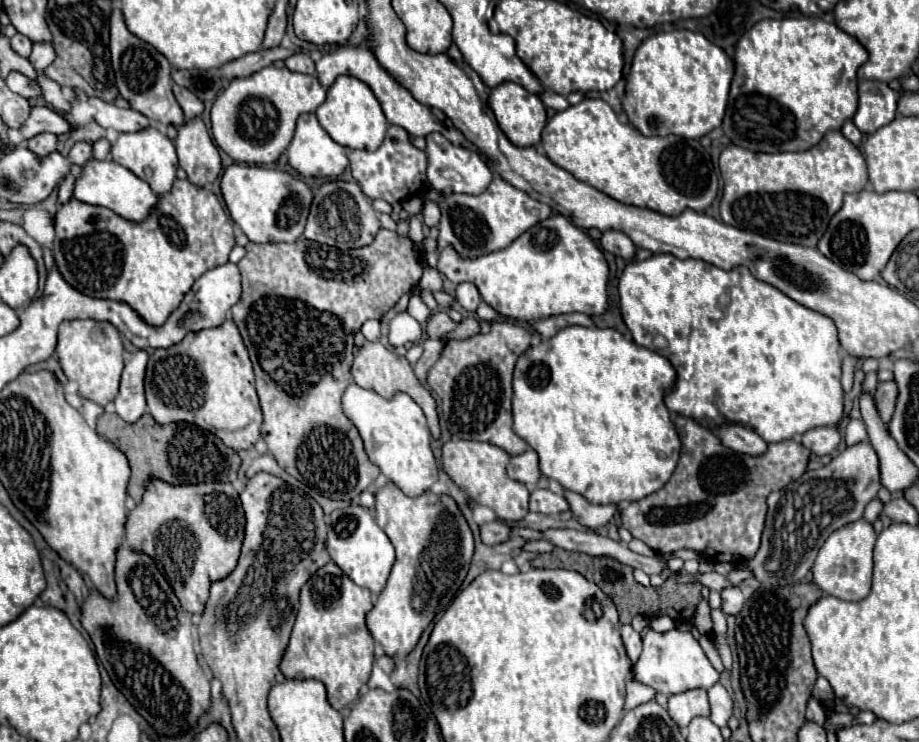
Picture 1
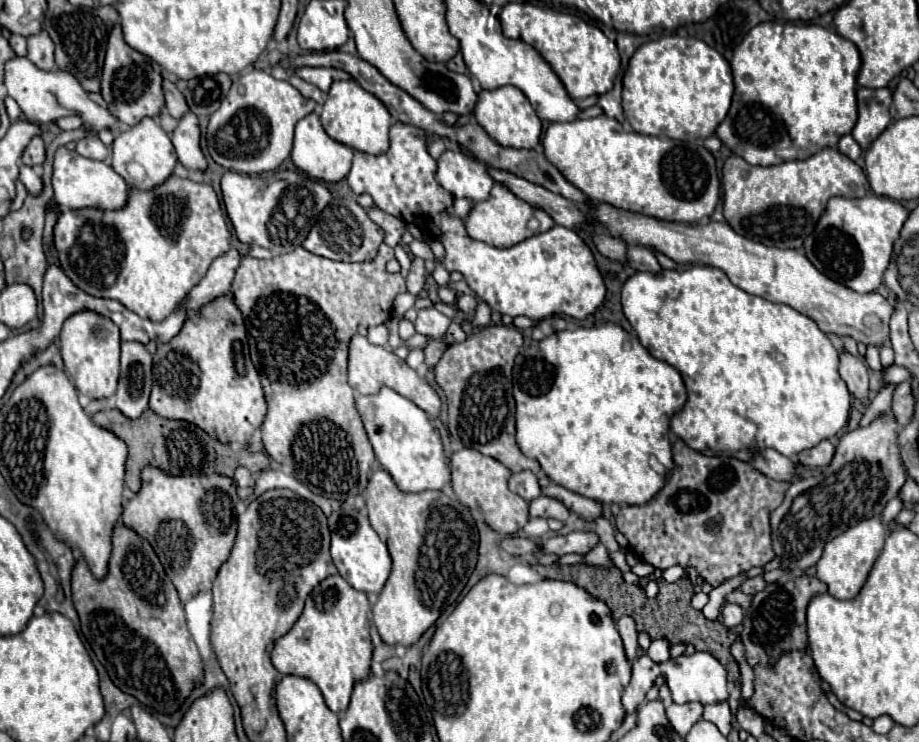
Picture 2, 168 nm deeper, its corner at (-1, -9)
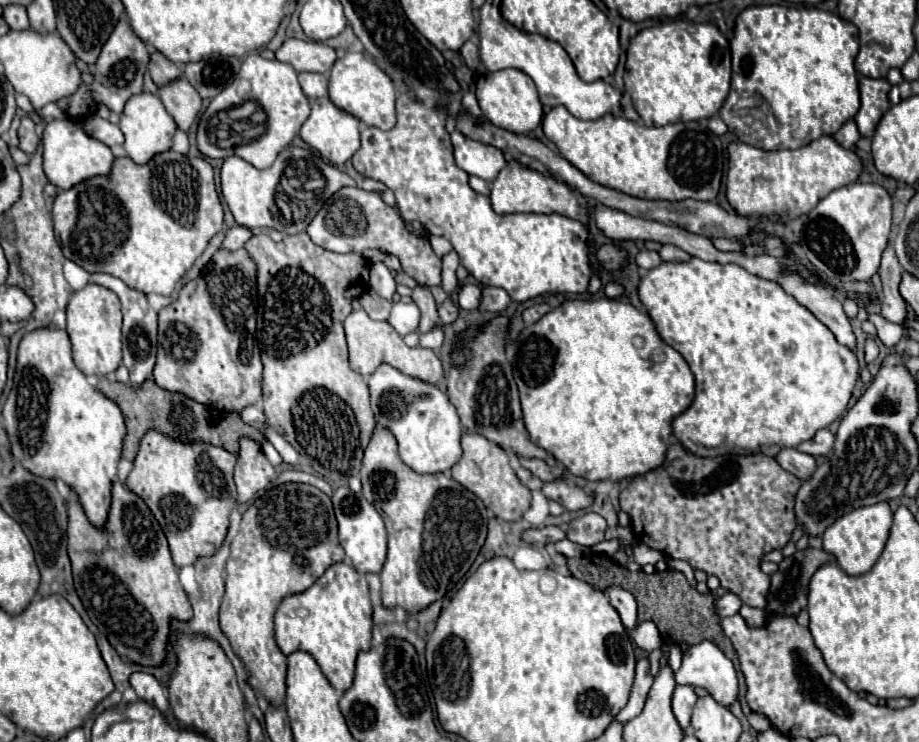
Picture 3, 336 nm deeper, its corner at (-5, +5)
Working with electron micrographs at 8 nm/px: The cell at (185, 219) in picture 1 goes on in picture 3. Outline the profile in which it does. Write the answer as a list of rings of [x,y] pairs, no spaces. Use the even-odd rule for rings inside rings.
[[[174,150],[160,152],[148,164],[134,164],[128,156],[114,158],[108,176],[88,178],[54,198],[52,220],[62,252],[88,272],[108,272],[130,288],[144,294],[170,296],[176,282],[192,268],[194,260],[206,250],[210,238],[224,228],[224,212],[214,186],[214,170],[204,158],[194,160]]]

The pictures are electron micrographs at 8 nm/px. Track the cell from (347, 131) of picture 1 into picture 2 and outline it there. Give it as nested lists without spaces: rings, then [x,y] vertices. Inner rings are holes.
[[[356,80],[334,82],[328,98],[320,112],[322,126],[330,138],[340,144],[346,144],[352,150],[362,150],[366,154],[384,154],[388,150],[388,130],[390,114],[386,106],[370,92],[366,92]]]

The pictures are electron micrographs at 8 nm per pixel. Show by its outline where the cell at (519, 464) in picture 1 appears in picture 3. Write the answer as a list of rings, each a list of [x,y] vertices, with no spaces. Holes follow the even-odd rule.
[[[522,466],[516,470],[516,476],[518,476],[518,480],[520,480],[526,488],[530,488],[530,490],[540,490],[542,484],[544,484],[544,482],[538,480],[530,470],[526,470],[526,468],[522,468]]]

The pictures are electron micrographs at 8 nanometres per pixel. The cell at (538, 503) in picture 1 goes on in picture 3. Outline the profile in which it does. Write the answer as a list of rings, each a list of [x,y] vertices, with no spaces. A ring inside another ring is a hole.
[[[562,478],[546,482],[542,488],[544,496],[562,504],[566,510],[582,510],[582,508],[590,508],[594,502],[592,494],[586,494],[584,488],[576,486],[576,484],[568,484]]]

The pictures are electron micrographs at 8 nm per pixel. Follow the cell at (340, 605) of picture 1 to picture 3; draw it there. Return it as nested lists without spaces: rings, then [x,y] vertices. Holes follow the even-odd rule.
[[[332,564],[308,590],[286,596],[274,616],[278,648],[288,656],[304,650],[314,656],[328,682],[346,692],[354,680],[354,660],[372,640],[372,602],[366,576],[352,564]]]

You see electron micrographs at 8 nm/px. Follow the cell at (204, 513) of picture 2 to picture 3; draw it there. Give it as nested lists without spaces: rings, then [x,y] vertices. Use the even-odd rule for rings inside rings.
[[[150,430],[142,436],[140,450],[134,458],[134,468],[130,470],[126,478],[126,486],[134,494],[138,494],[148,504],[148,508],[154,512],[156,520],[160,522],[168,538],[172,560],[178,568],[184,564],[194,564],[198,556],[210,556],[222,546],[226,532],[228,532],[230,512],[236,502],[236,486],[232,478],[234,464],[236,464],[236,456],[220,446],[212,446],[200,440],[180,442],[180,440],[168,438],[166,434],[158,430]]]

